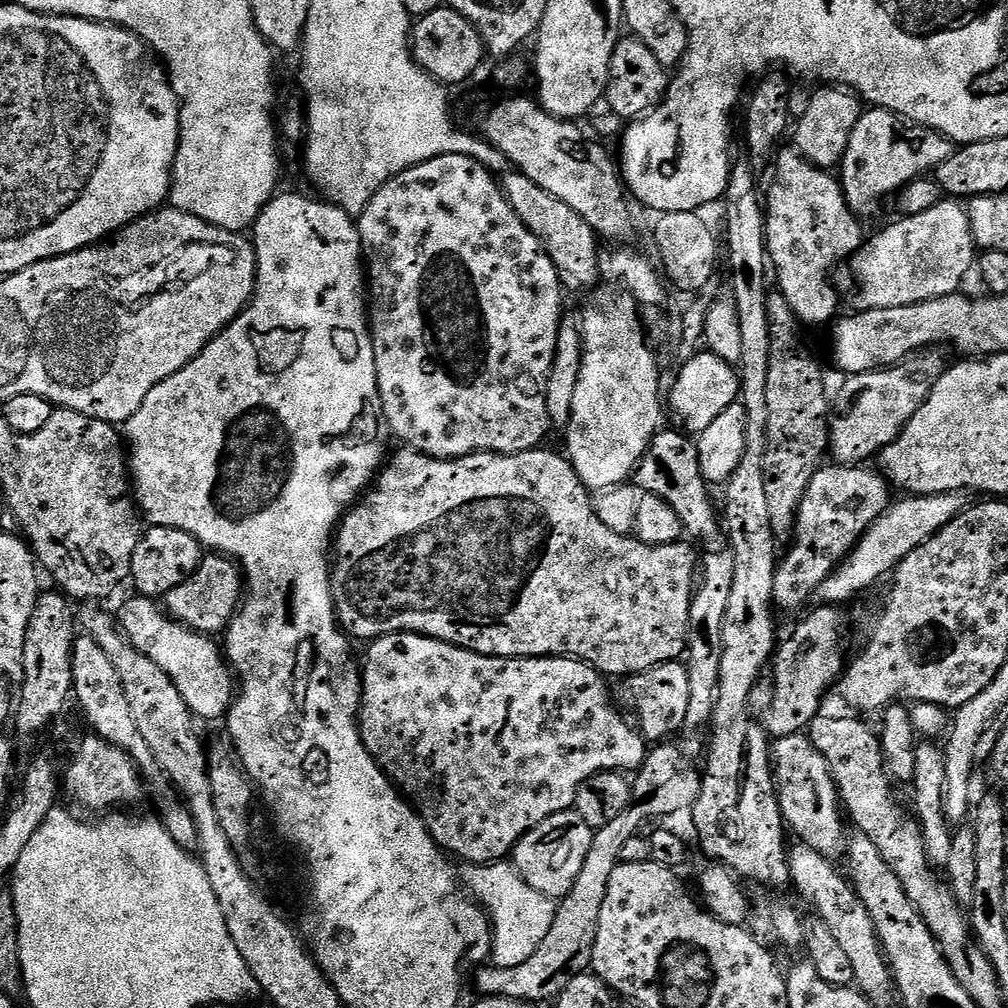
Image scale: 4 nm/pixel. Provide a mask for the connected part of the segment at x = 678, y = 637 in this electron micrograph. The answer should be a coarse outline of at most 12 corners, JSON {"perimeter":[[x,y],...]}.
{"perimeter":[[393,451],[338,619],[627,678],[685,655],[698,556],[567,455]]}

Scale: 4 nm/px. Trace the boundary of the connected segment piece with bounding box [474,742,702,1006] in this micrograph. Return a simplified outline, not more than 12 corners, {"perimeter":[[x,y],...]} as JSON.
{"perimeter":[[657,743],[632,801],[590,854],[538,950],[475,969],[481,997],[540,1006],[591,969],[622,846],[647,820],[687,813],[701,769]]}

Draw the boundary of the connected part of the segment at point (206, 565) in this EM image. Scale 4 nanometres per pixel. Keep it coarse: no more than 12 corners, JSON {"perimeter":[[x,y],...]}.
{"perimeter":[[208,554],[168,592],[166,611],[223,633],[240,611],[240,565]]}

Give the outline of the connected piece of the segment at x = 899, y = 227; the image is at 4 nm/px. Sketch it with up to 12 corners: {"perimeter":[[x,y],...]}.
{"perimeter":[[959,199],[851,257],[856,308],[955,296],[978,260]]}

